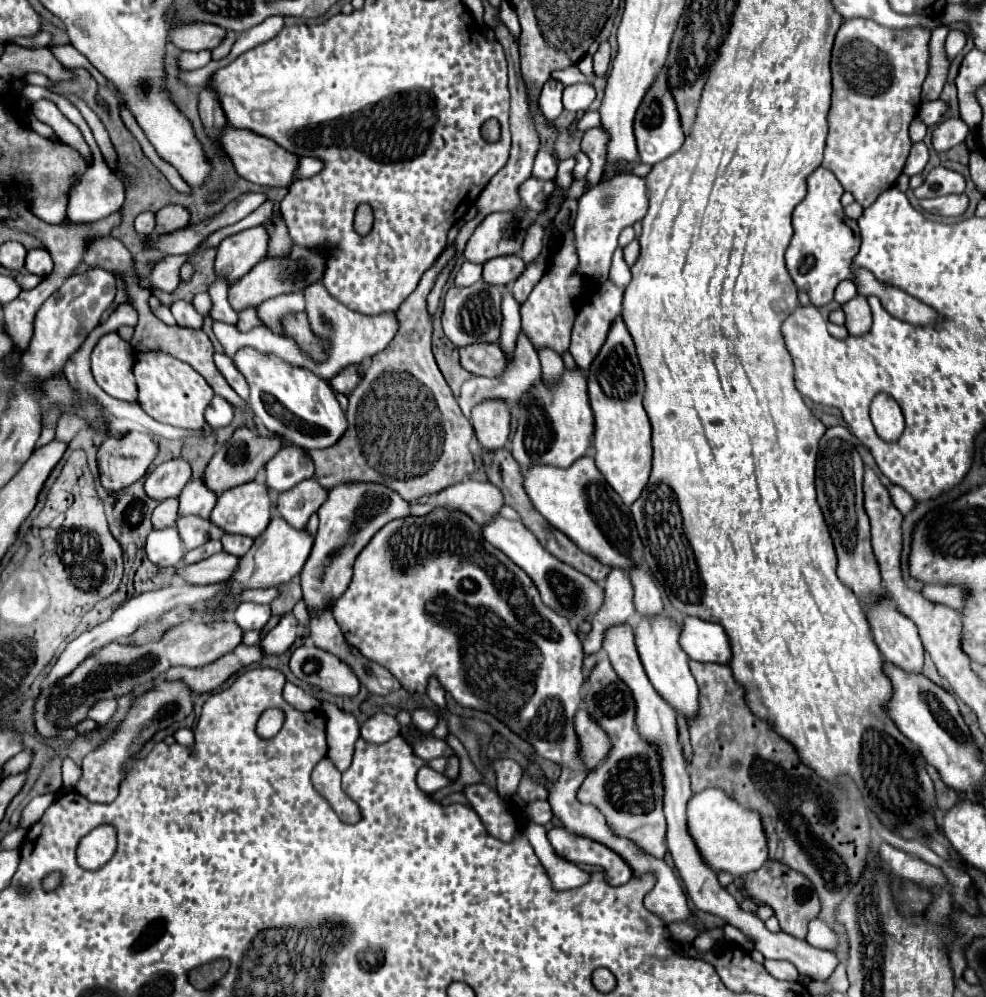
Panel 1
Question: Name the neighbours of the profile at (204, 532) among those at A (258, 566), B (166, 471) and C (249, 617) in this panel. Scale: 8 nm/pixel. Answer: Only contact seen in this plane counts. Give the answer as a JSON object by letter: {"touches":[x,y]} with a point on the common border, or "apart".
{"A":"apart","B":"apart","C":"apart"}

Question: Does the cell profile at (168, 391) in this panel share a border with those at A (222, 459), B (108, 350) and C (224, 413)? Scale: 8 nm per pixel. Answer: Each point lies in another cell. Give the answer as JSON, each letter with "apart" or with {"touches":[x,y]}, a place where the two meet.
{"A":"apart","B":{"touches":[134,376]},"C":{"touches":[206,408]}}

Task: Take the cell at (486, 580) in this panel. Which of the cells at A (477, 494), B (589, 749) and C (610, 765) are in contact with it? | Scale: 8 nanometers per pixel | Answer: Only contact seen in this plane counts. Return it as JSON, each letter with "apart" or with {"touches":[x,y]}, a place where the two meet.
{"A":{"touches":[462,511]},"B":{"touches":[577,739]},"C":{"touches":[607,823]}}

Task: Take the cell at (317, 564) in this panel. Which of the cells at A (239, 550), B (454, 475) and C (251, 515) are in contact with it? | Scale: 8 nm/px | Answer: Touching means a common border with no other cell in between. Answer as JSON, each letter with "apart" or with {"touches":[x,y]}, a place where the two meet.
{"A":"apart","B":{"touches":[374,483]},"C":"apart"}

